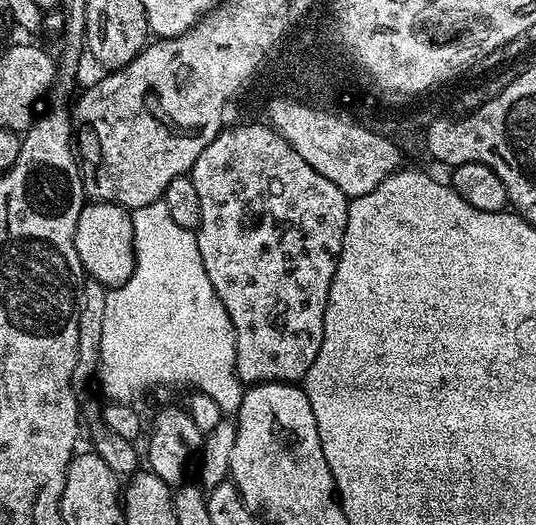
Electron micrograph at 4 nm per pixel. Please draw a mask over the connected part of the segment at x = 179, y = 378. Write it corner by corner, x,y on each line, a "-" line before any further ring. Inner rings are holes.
162,199
133,210
130,213
130,218
134,236
134,270
125,283
111,288
107,295
97,364
97,384
98,382
102,384
103,391
110,396
109,400
114,403
133,402
135,400
133,397
140,396
145,389
150,389
153,385
187,385
190,391
204,392
204,394
210,395
219,404
223,414
237,414
244,392
244,382
238,378
238,368
236,367
236,339
238,336
232,327
232,319
228,319
228,311
224,311
224,303
220,303
211,281
208,280
208,271
204,271
204,259
200,259
200,247
195,230
185,229
180,227
180,223
175,223
172,220
172,214
168,212
165,200

